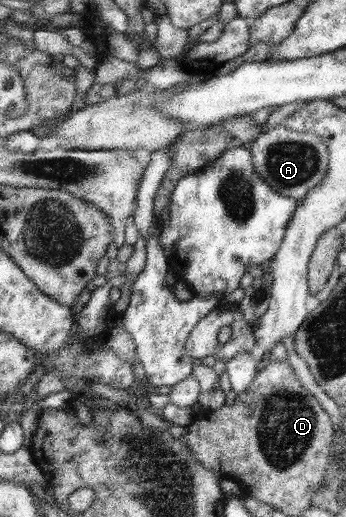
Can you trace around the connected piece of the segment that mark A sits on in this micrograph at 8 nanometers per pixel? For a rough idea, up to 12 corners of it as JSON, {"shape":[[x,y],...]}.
{"shape":[[282,124],[247,148],[253,172],[300,201],[323,181],[327,150]]}

